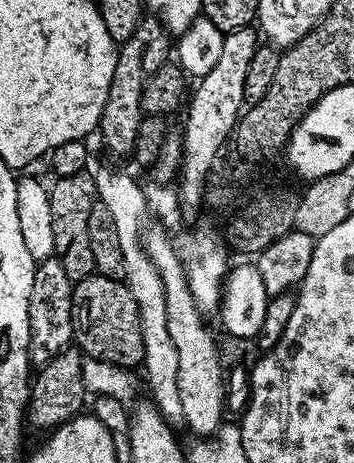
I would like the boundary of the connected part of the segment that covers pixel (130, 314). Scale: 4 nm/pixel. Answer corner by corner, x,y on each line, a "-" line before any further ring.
99,274
88,275
76,283
73,289
73,337
82,356
107,361
116,367
137,369
144,361
143,333
140,331
140,315
135,299
120,279
108,279

